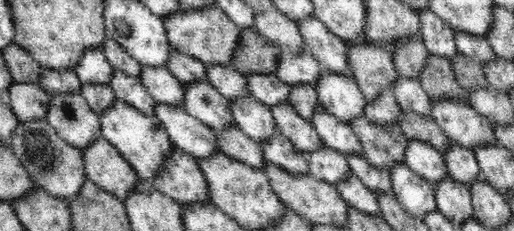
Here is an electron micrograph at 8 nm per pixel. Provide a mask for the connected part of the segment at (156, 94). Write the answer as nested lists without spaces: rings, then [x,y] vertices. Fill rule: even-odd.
[[[142,66],[139,78],[156,103],[183,107],[186,88],[166,67]]]

